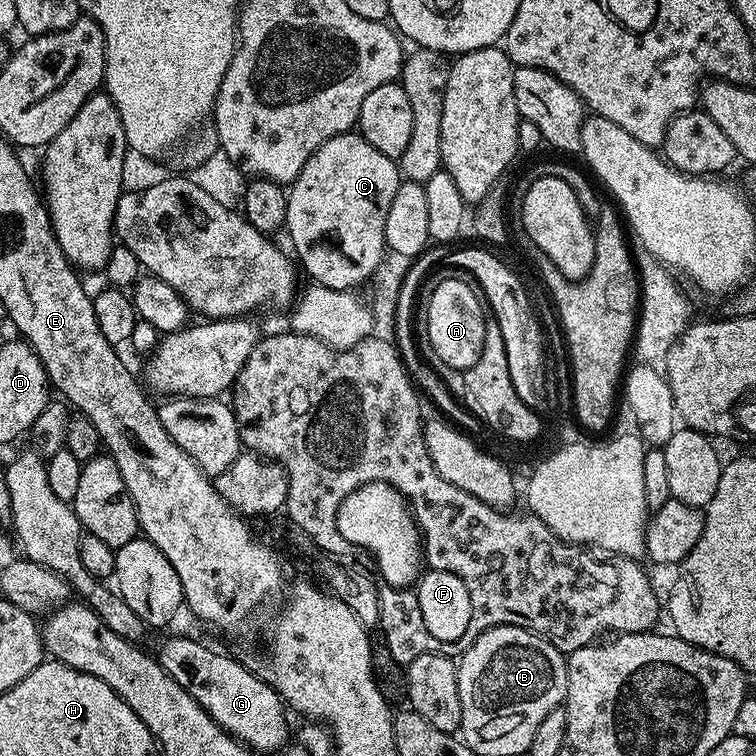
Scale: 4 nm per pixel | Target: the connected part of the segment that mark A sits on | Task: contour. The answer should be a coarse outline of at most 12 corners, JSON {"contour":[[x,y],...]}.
{"contour":[[450,278],[427,293],[442,362],[474,366],[486,335],[474,290]]}

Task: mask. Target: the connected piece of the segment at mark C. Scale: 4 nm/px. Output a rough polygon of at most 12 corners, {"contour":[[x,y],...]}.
{"contour":[[355,131],[287,189],[299,267],[336,291],[386,253],[397,161]]}

